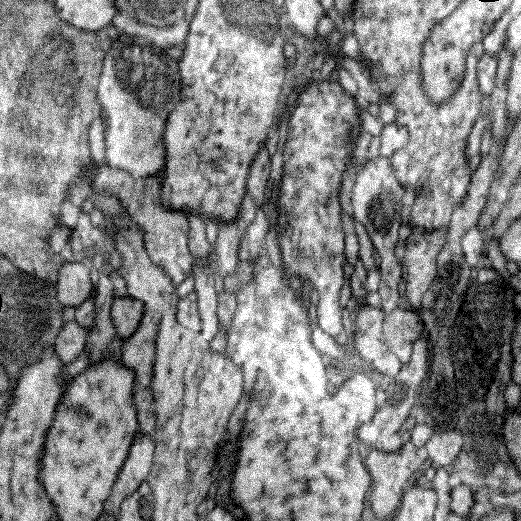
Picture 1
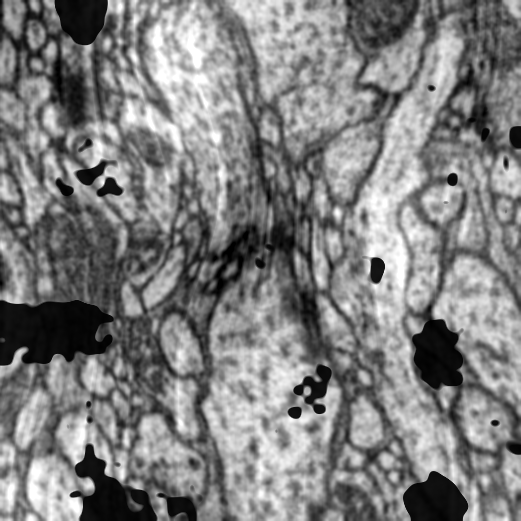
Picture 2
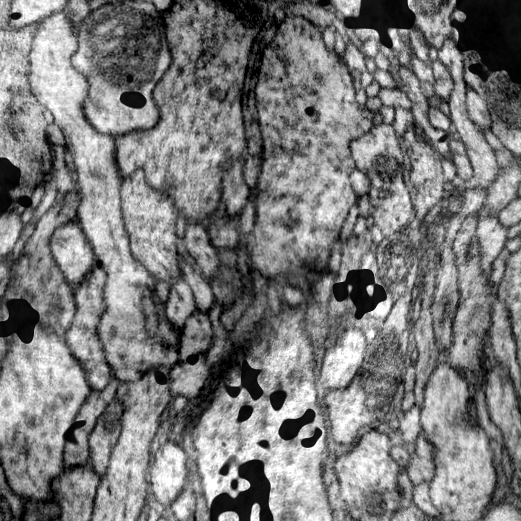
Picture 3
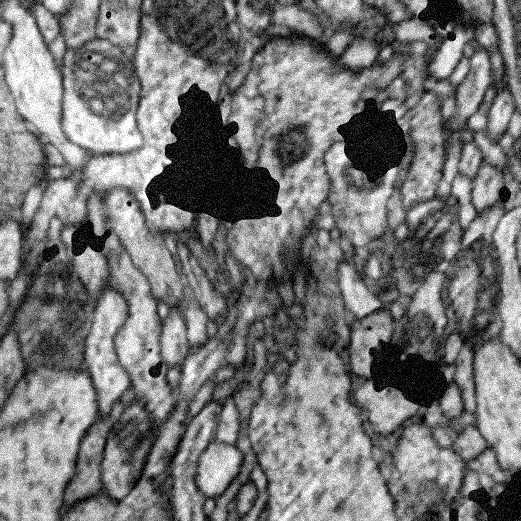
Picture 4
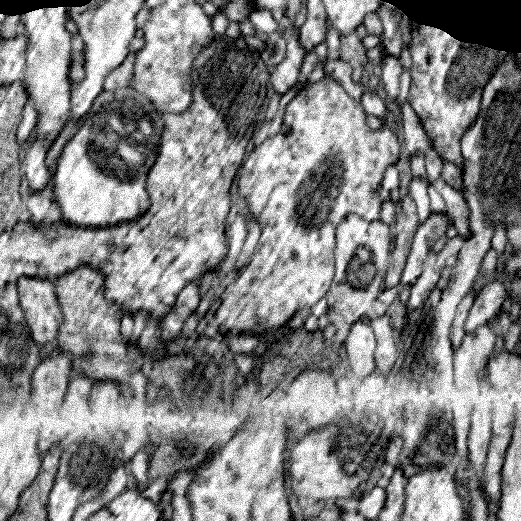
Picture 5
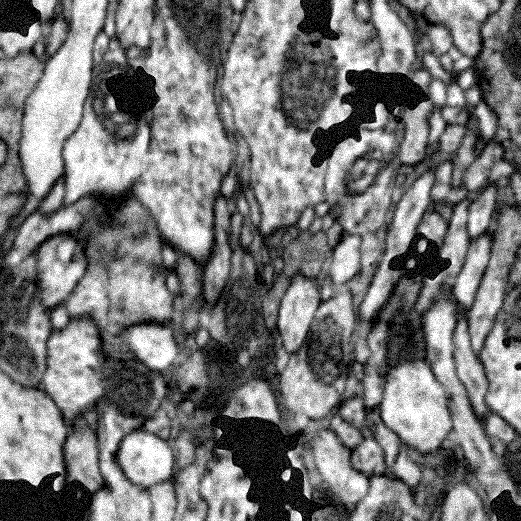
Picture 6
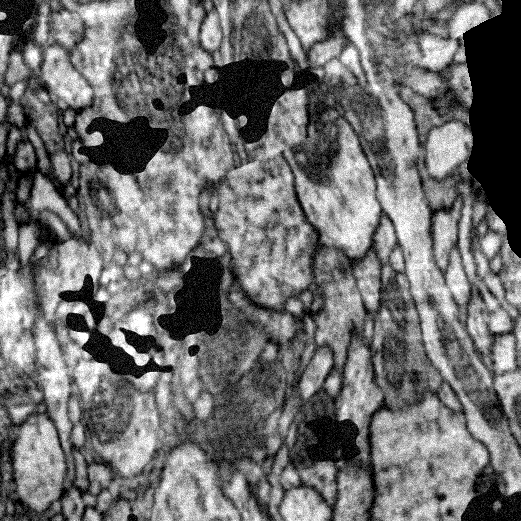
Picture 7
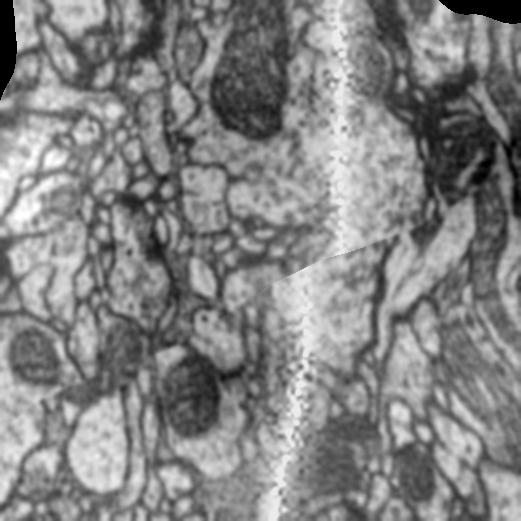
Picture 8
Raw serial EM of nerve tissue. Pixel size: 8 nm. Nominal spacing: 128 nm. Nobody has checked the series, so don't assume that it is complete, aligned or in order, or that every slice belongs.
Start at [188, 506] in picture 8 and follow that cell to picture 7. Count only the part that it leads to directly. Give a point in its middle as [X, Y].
[104, 499]

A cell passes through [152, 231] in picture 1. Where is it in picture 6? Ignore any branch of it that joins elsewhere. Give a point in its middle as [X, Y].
[126, 260]

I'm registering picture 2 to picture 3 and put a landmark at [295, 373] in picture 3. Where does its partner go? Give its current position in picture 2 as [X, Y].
[229, 352]

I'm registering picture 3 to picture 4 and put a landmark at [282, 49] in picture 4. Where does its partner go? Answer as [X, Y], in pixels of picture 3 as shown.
[299, 21]

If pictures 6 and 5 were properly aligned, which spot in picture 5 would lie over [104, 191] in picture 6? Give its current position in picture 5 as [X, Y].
[79, 247]

